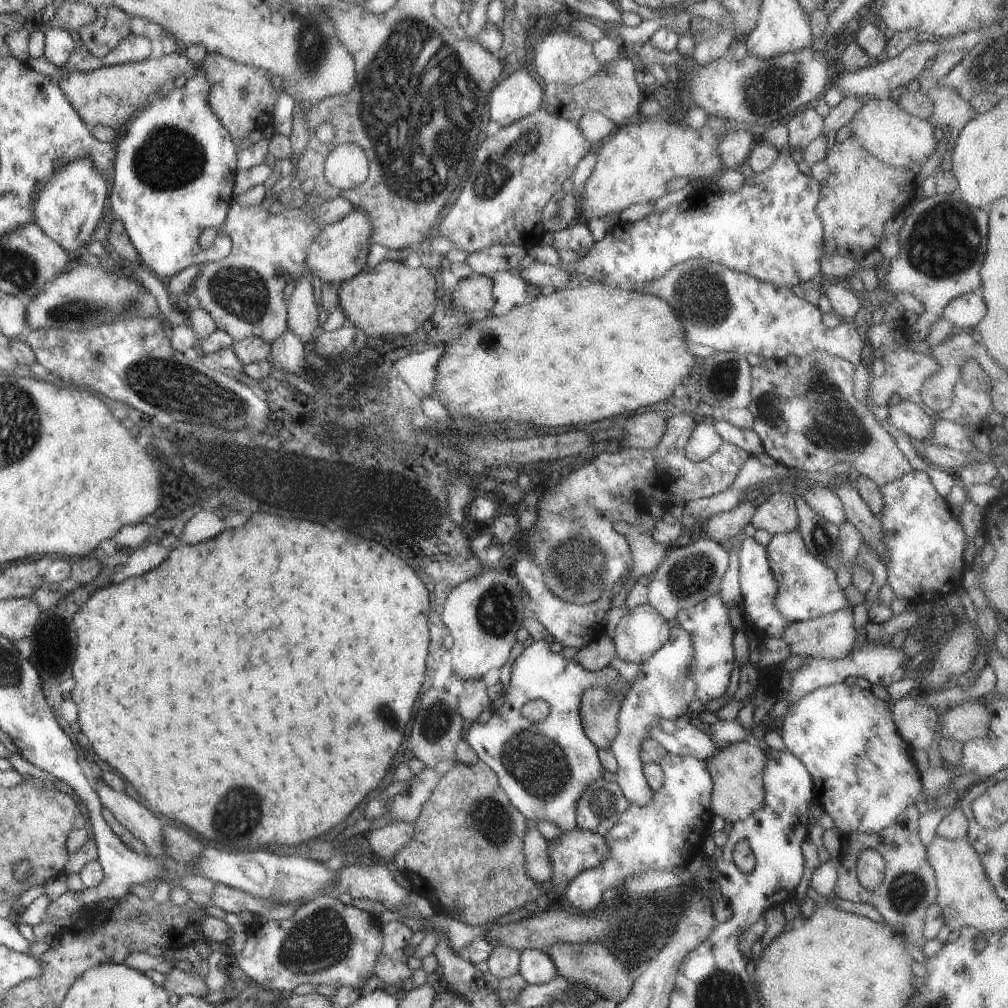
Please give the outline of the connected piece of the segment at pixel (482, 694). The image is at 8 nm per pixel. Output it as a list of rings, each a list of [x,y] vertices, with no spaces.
[[[487,670],[483,678],[473,680],[461,680],[462,692],[457,698],[456,708],[465,722],[473,722],[481,714],[483,708],[492,707],[487,694],[486,683],[488,680],[496,679],[498,670]]]

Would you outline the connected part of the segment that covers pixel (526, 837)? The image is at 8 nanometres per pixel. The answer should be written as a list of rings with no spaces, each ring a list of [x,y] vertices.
[[[532,827],[525,830],[521,842],[525,876],[543,886],[551,878],[551,862],[549,862],[549,852],[547,852],[547,840],[537,831],[537,828]]]

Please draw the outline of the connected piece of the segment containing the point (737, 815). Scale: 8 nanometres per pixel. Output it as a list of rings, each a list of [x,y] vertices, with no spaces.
[[[754,741],[722,745],[704,763],[711,777],[709,810],[714,816],[721,817],[727,824],[733,824],[763,806],[765,793],[761,772],[765,766],[765,753]]]

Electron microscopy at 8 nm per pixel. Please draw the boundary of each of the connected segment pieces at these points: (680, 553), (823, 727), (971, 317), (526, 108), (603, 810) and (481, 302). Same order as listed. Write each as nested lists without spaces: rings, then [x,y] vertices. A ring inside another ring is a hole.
[[[705,538],[668,548],[648,579],[647,604],[665,620],[671,620],[679,610],[687,610],[711,594],[718,594],[719,582],[727,568],[727,556],[729,552],[723,549],[721,543]]]
[[[837,683],[812,690],[801,700],[787,706],[780,731],[784,748],[803,764],[811,778],[813,801],[825,810],[843,837],[852,832],[879,832],[907,806],[919,800],[922,783],[920,773],[911,763],[913,750],[897,734],[888,703],[875,698],[870,689]]]
[[[979,288],[952,298],[942,310],[940,318],[954,328],[973,328],[983,318],[986,308]]]
[[[521,67],[489,91],[489,120],[509,126],[542,106],[542,86]]]
[[[601,777],[586,786],[577,800],[575,827],[603,836],[617,822],[627,805],[617,783],[605,781]]]
[[[488,276],[463,277],[447,293],[447,303],[455,304],[472,315],[486,314],[493,306],[491,288]]]

